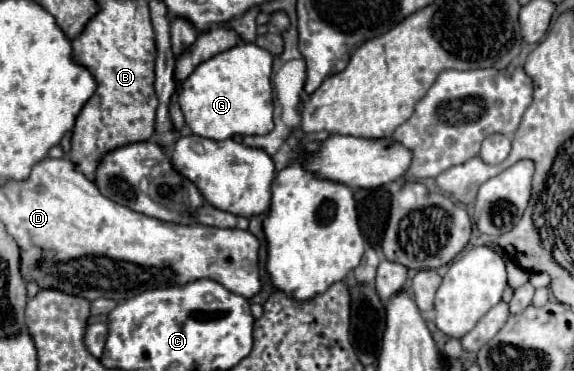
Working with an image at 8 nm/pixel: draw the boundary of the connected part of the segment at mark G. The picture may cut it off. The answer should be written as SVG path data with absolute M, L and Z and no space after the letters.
M254 43L236 45L228 51L222 51L222 53L214 55L212 59L200 63L192 71L192 75L188 75L184 79L182 91L178 95L178 105L182 109L186 125L190 127L190 131L194 135L208 137L208 139L228 139L232 135L266 135L266 133L270 133L274 129L270 75L272 75L272 55Z

